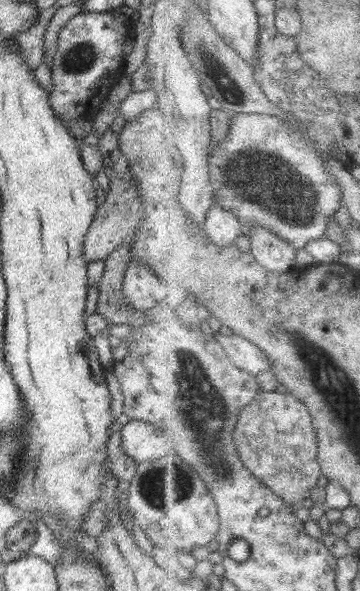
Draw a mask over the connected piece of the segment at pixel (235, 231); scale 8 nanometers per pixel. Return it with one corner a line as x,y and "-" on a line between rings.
218,203
208,213
204,227
211,240
224,247
234,245
242,234
246,234
244,223
238,216

